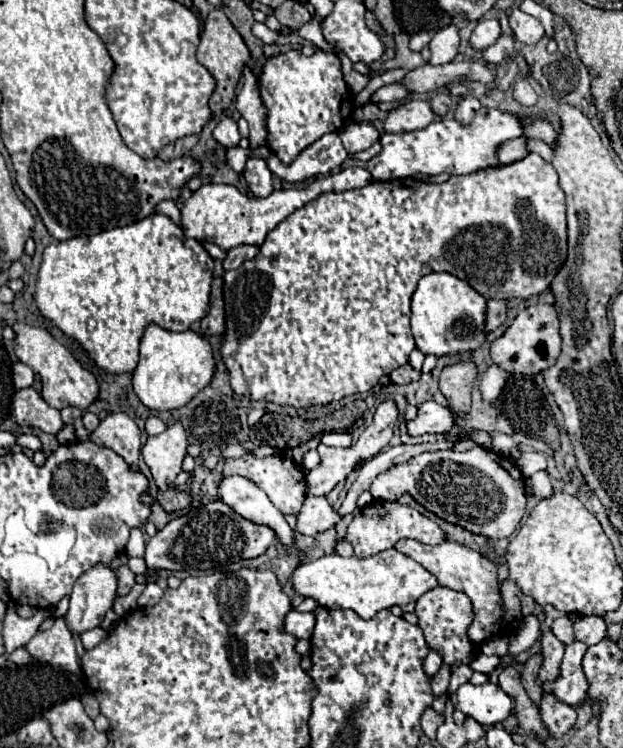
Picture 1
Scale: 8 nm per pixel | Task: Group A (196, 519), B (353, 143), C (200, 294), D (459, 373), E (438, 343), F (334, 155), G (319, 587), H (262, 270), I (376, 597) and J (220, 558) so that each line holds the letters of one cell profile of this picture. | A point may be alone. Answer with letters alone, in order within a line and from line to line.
A J
B
C
D
E
F
G I
H

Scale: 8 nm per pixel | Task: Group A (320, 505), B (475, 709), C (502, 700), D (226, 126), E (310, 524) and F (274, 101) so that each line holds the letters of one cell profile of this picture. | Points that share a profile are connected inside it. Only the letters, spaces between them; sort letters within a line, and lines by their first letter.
A E
B C
D
F

